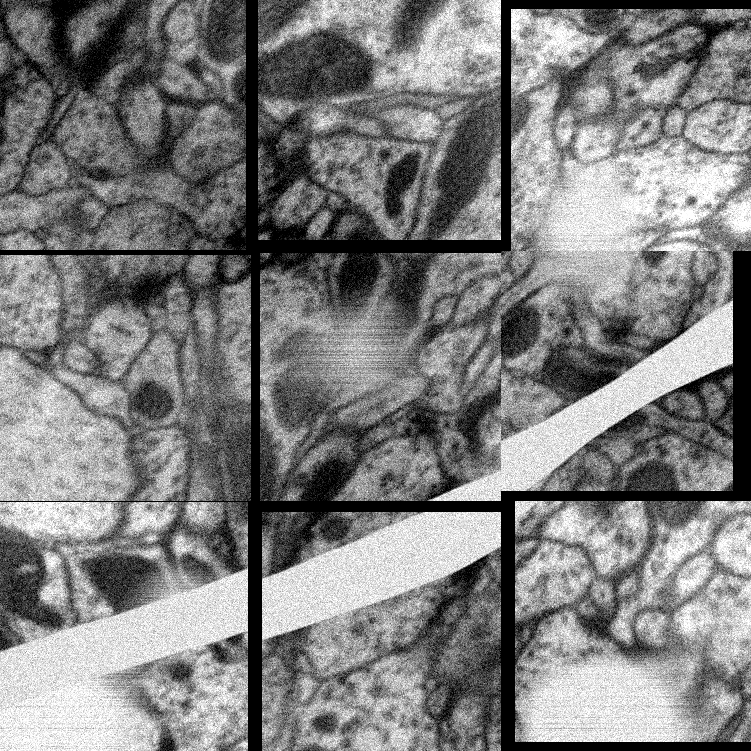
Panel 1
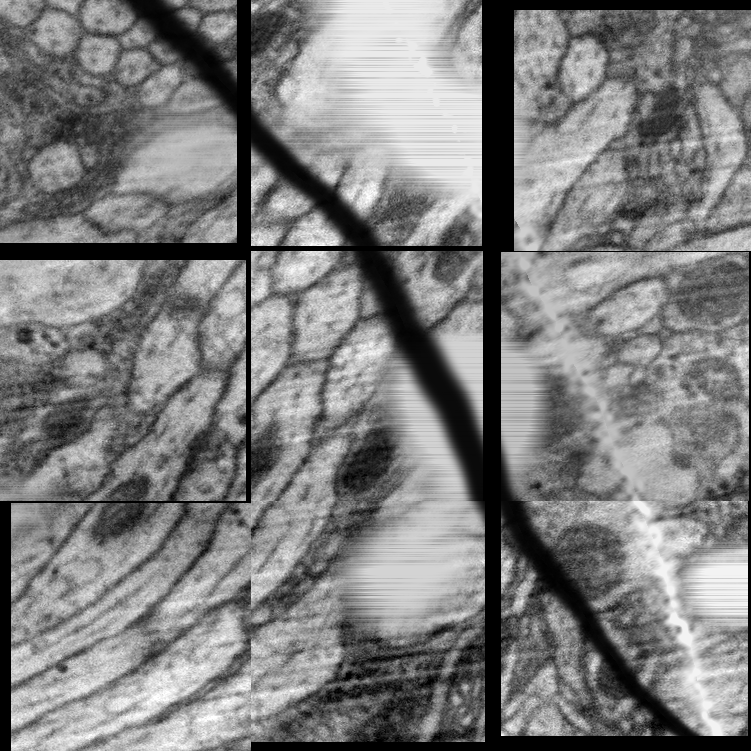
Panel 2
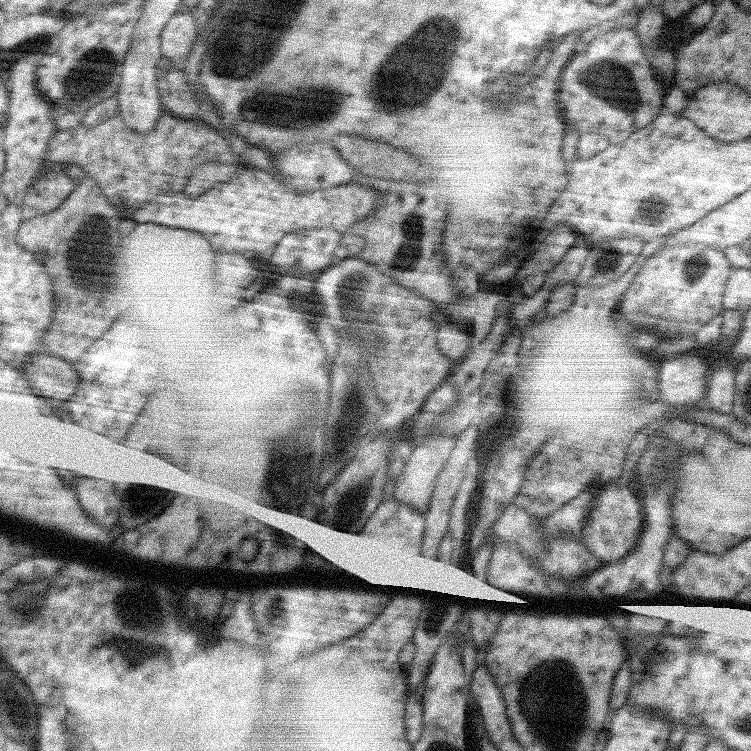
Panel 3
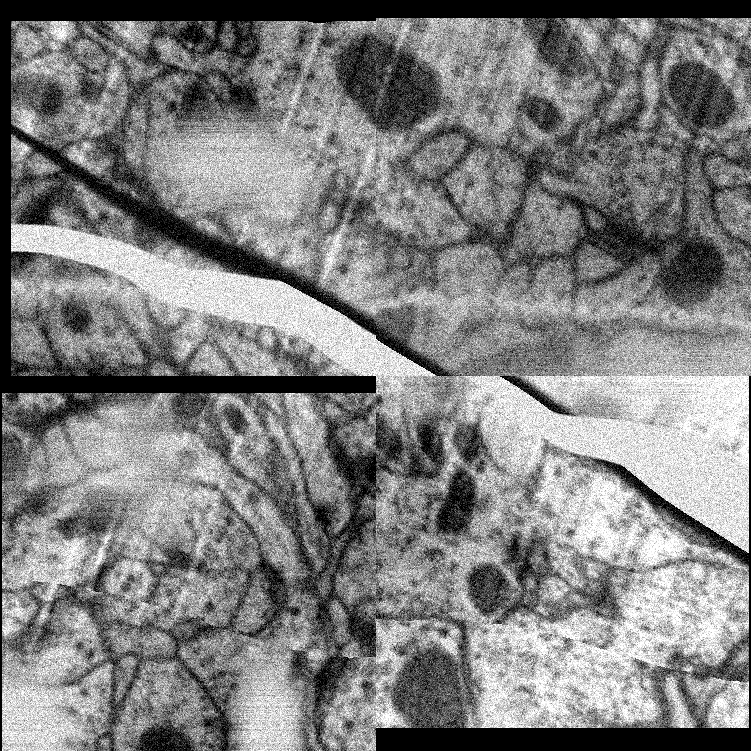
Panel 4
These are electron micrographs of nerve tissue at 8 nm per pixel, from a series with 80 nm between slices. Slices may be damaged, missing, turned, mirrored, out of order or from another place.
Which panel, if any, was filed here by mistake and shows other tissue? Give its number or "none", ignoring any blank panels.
2

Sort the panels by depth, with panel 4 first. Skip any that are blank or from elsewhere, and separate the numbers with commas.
4, 3, 1

